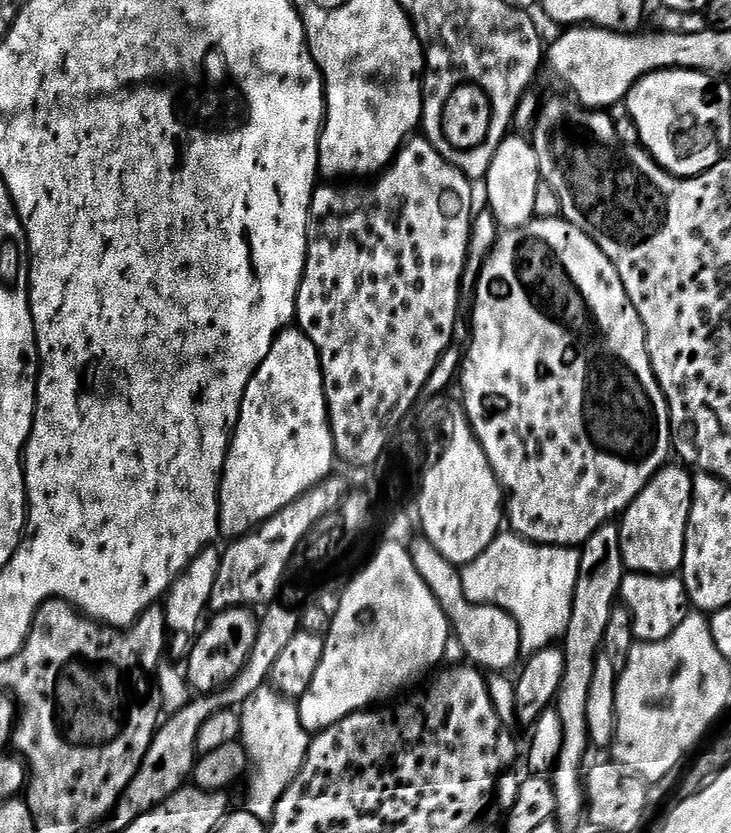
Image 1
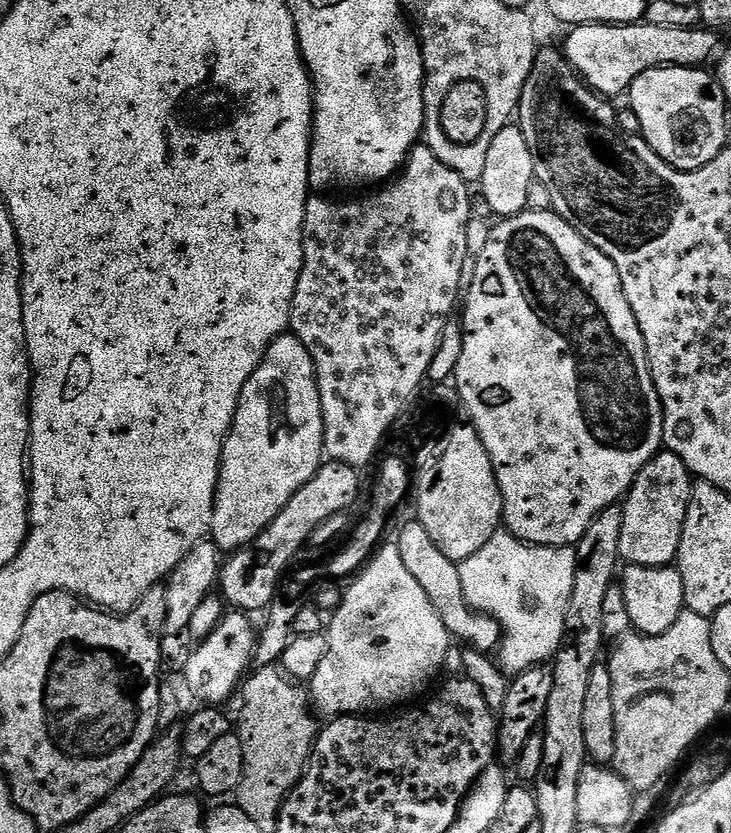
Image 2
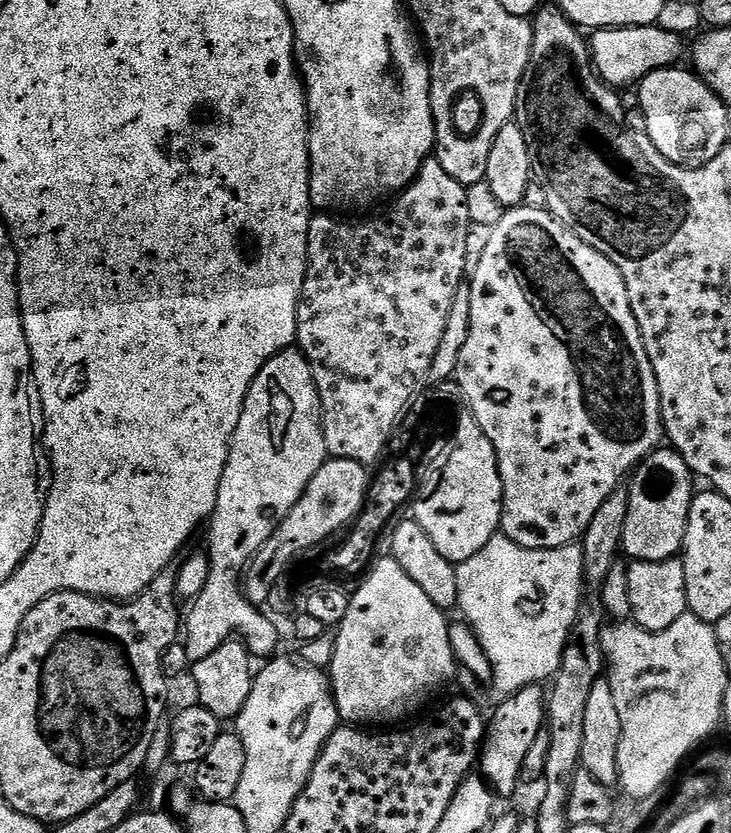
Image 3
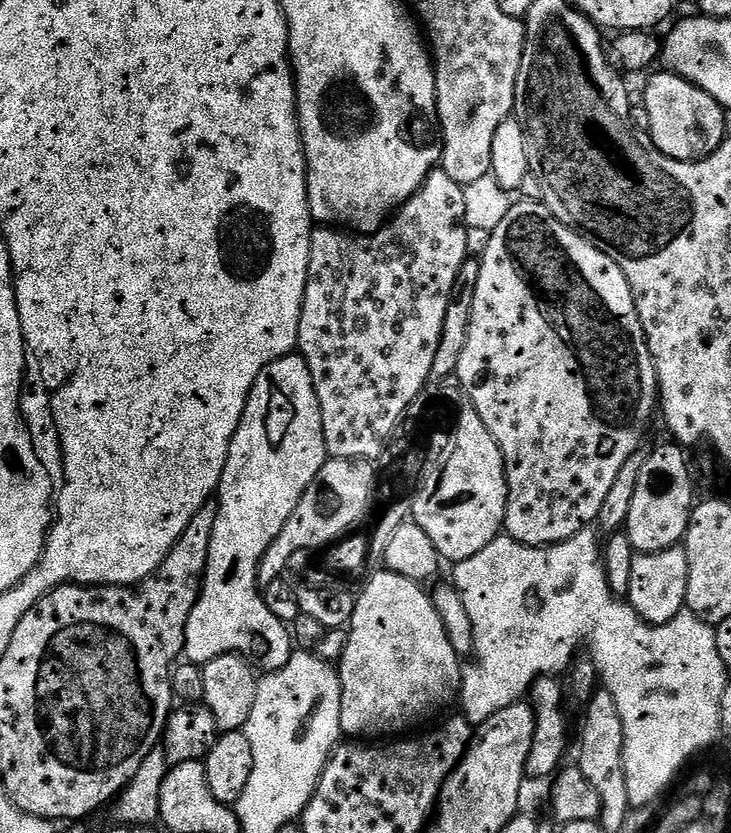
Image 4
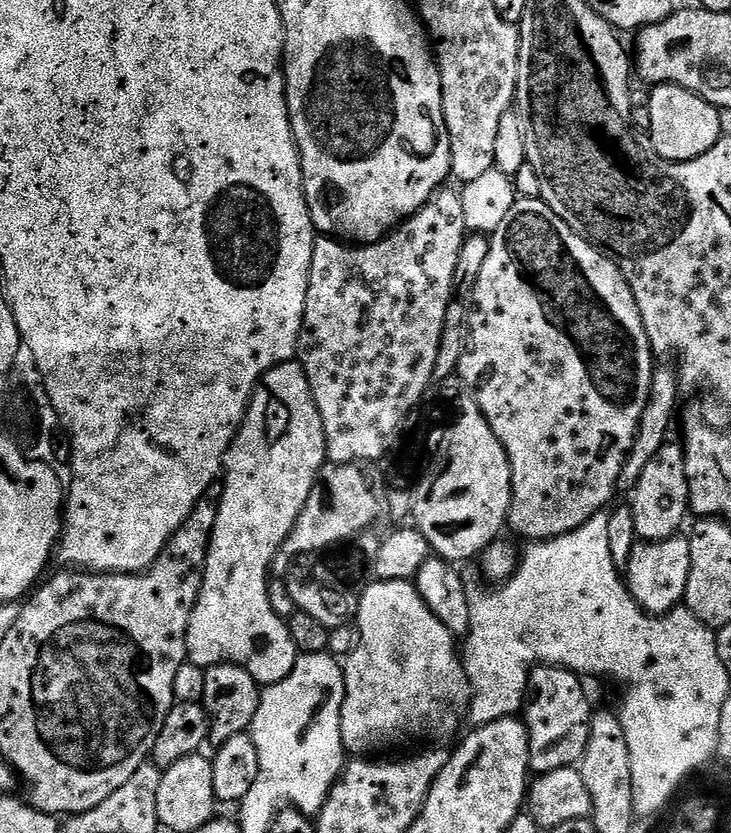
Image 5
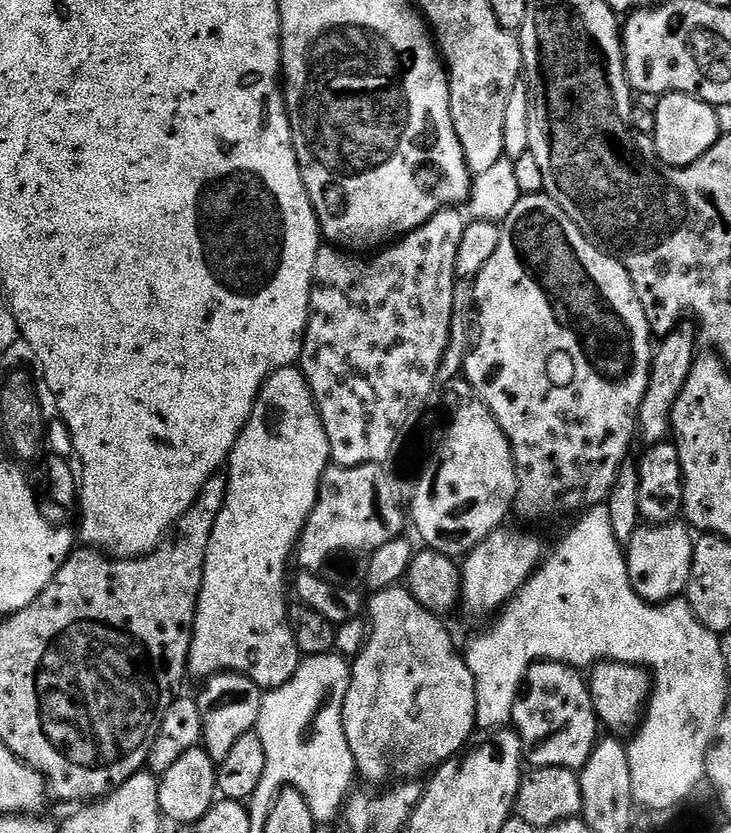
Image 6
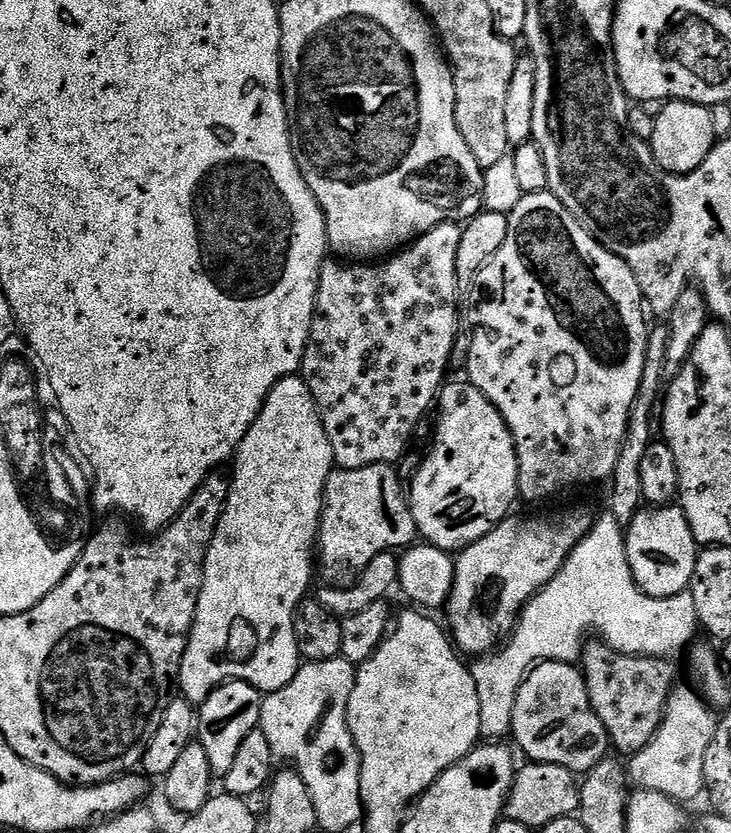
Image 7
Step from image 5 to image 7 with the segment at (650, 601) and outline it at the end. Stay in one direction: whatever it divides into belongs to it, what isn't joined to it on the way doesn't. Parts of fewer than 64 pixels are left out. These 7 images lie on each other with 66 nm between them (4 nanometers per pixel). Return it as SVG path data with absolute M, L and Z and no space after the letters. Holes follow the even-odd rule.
M679 506L645 507L626 526L624 534L624 556L630 562L630 570L634 574L634 582L648 596L654 598L670 598L680 592L689 591L694 578L694 566L698 555L698 545L690 530L690 522Z

